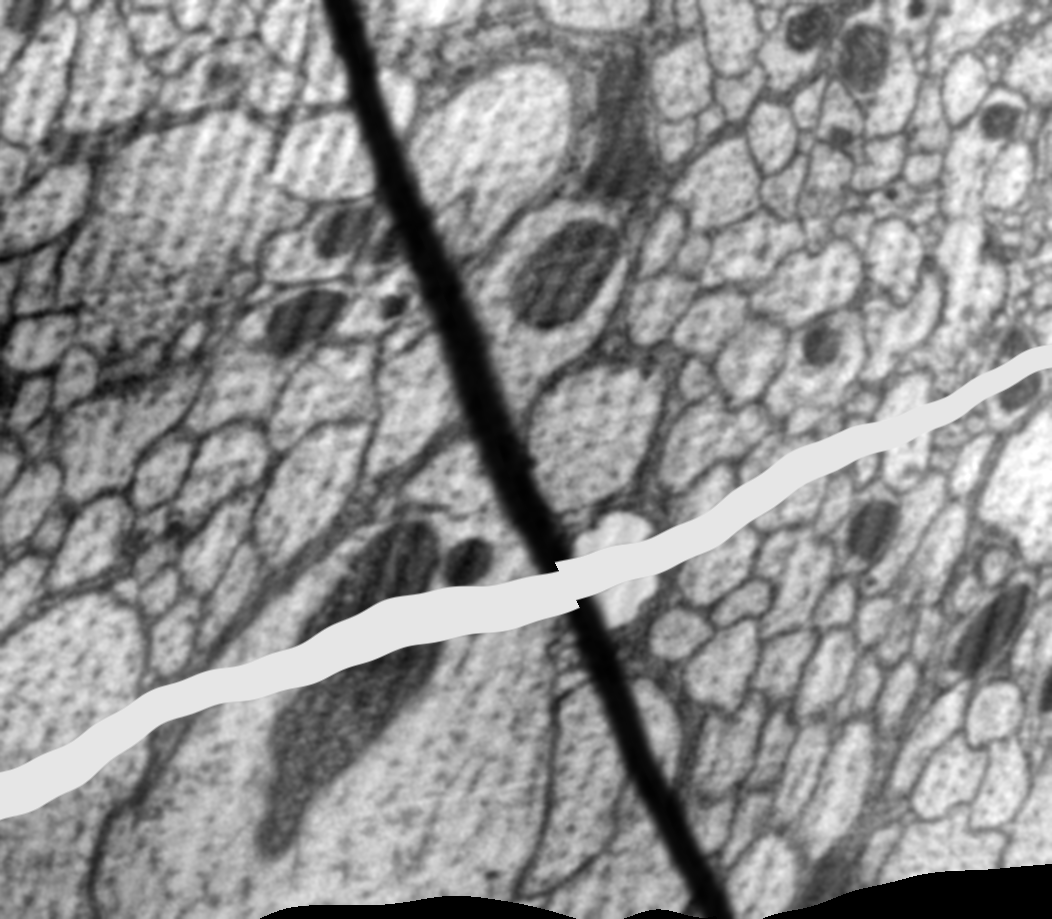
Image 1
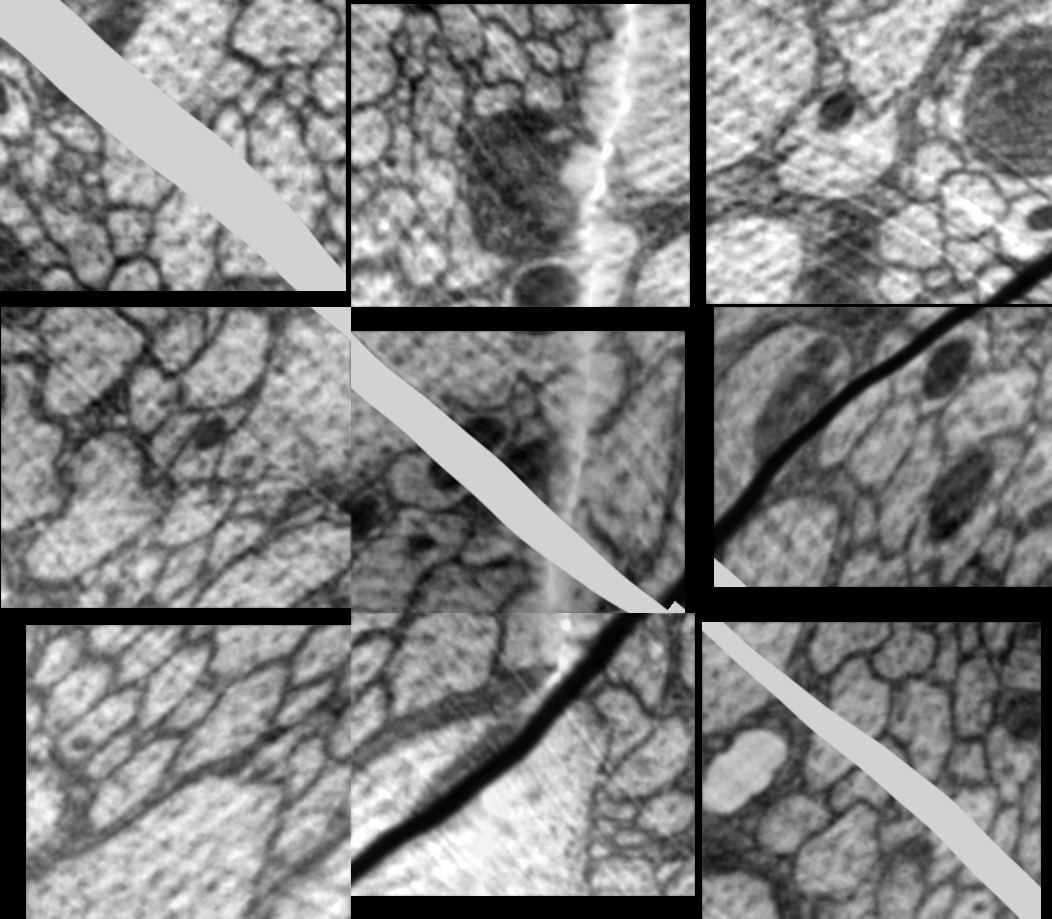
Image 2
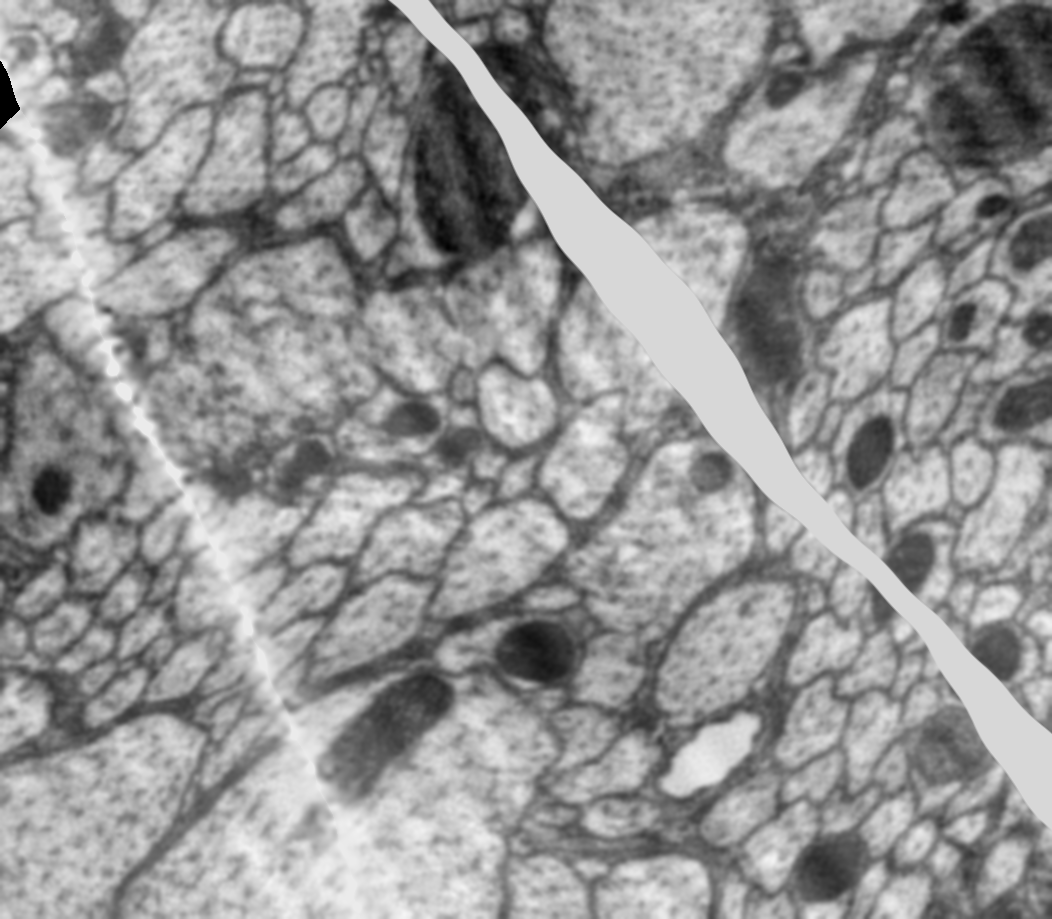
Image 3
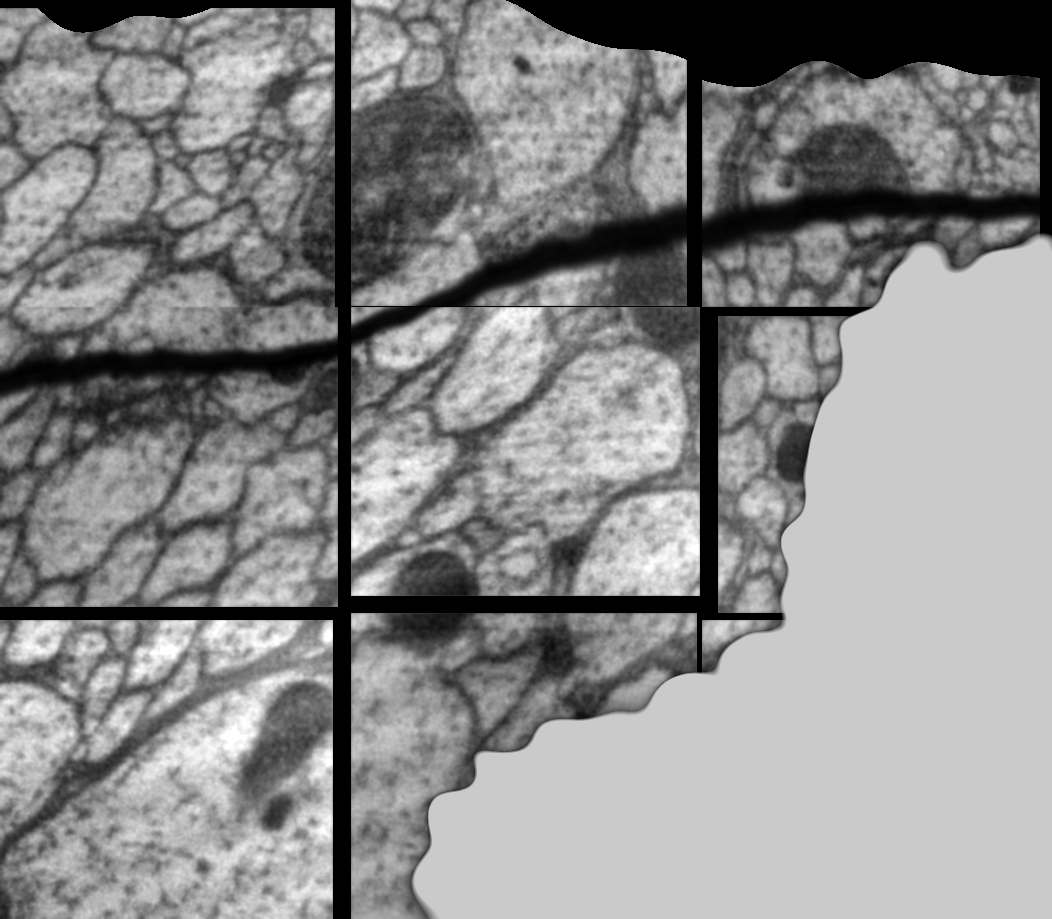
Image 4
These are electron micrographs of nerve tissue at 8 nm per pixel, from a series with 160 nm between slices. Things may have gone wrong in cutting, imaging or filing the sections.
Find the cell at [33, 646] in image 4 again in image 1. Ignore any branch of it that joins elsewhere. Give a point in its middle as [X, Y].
[91, 544]

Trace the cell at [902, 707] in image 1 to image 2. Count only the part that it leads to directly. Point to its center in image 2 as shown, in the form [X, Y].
[1034, 850]

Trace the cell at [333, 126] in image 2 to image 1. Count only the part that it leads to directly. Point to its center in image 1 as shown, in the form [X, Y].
[152, 31]

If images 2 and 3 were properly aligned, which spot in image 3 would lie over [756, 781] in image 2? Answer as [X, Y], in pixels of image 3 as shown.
[698, 787]

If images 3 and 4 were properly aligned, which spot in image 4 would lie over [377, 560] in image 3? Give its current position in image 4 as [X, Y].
[228, 548]

